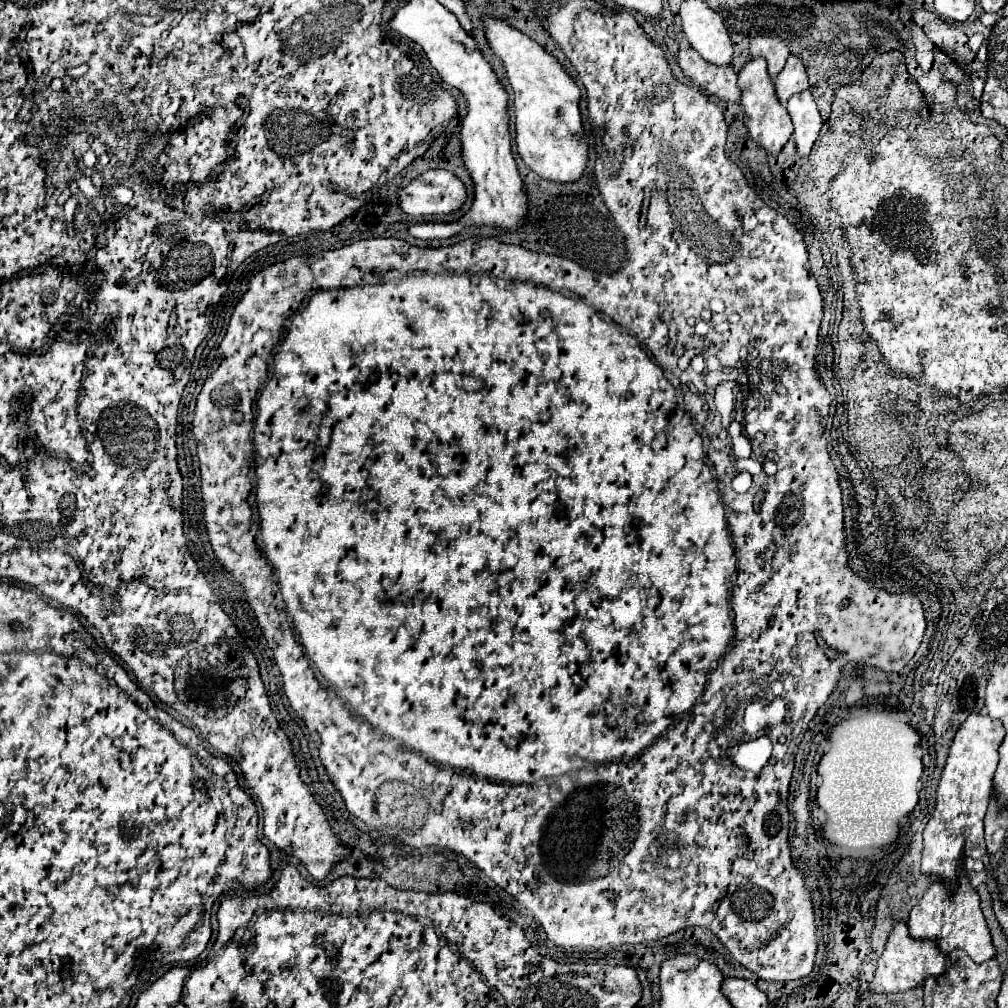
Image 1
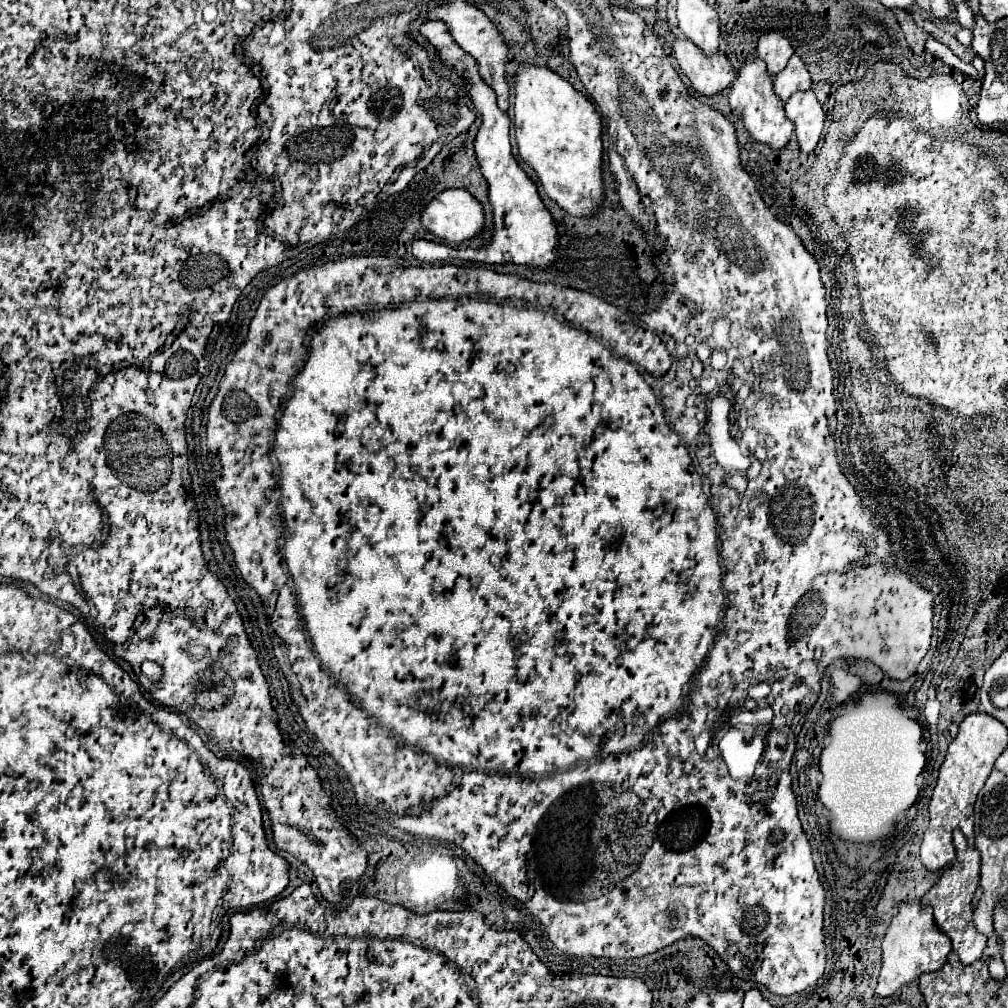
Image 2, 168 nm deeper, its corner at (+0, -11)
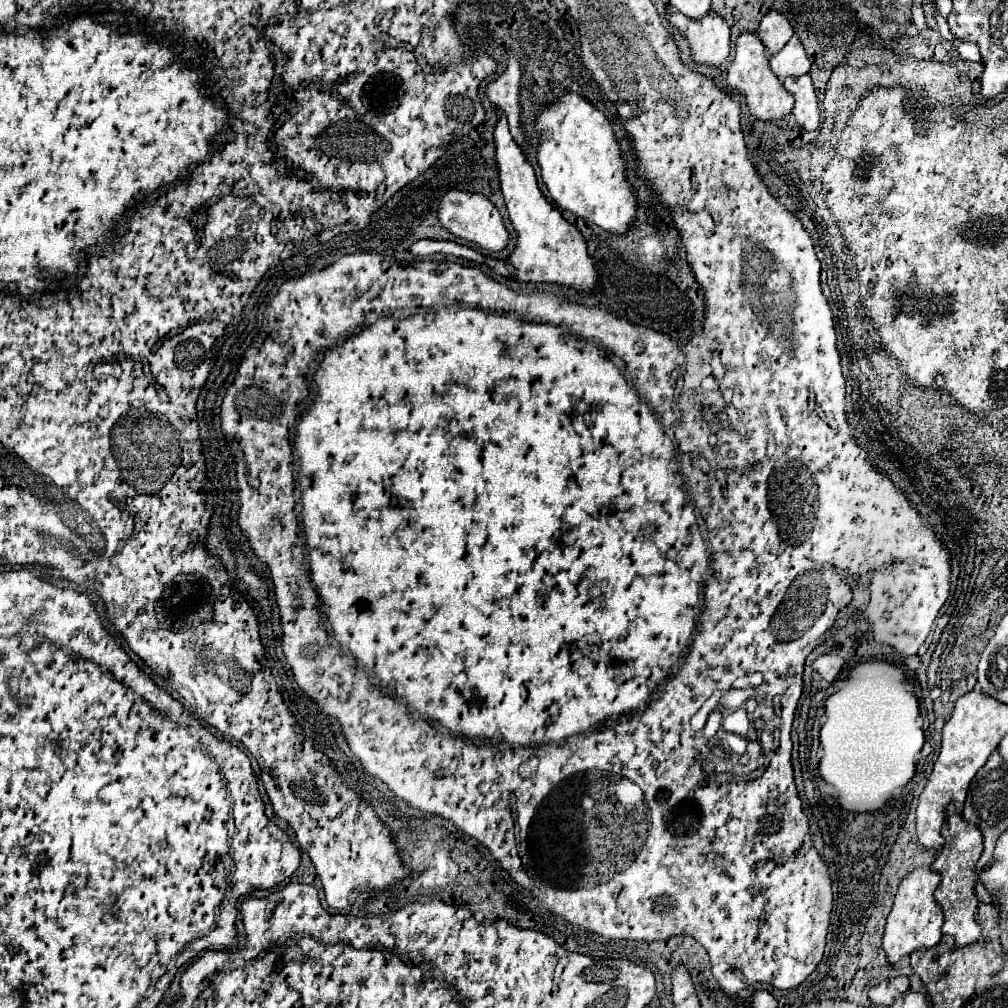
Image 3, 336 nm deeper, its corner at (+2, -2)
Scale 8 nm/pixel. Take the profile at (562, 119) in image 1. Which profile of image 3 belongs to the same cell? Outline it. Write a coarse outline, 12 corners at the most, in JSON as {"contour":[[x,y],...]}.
{"contour":[[562,92],[538,164],[562,210],[624,236],[638,202],[610,120]]}

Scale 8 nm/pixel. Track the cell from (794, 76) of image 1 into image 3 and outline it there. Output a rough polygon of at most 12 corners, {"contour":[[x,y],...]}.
{"contour":[[796,34],[770,56],[778,78],[808,74],[810,60]]}

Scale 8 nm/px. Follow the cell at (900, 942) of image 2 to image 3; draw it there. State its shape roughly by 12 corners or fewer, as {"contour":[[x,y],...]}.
{"contour":[[912,870],[886,920],[884,952],[894,964],[942,938],[934,890],[942,876]]}

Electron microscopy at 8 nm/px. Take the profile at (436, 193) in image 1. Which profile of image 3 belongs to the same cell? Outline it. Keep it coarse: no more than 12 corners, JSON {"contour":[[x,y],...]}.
{"contour":[[450,190],[440,224],[488,252],[508,246],[498,208],[482,194]]}

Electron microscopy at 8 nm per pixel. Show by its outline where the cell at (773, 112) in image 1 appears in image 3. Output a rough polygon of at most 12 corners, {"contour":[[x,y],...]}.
{"contour":[[742,32],[728,86],[744,92],[750,114],[780,120],[794,96],[770,70],[766,48]]}

